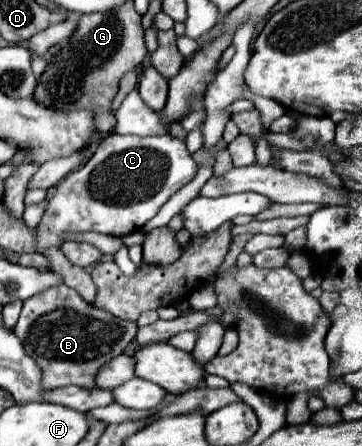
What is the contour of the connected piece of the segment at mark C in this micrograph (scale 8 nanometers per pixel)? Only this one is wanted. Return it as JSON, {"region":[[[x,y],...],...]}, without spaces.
{"region":[[[109,134],[101,140],[97,152],[89,158],[85,166],[71,172],[65,180],[59,182],[55,198],[49,202],[47,212],[37,228],[37,246],[51,248],[61,246],[61,232],[101,232],[101,234],[129,234],[139,230],[145,222],[149,222],[159,208],[185,184],[189,184],[197,174],[197,164],[185,148],[185,142],[173,138],[169,134],[157,138],[137,138],[137,136],[121,136]]]}

